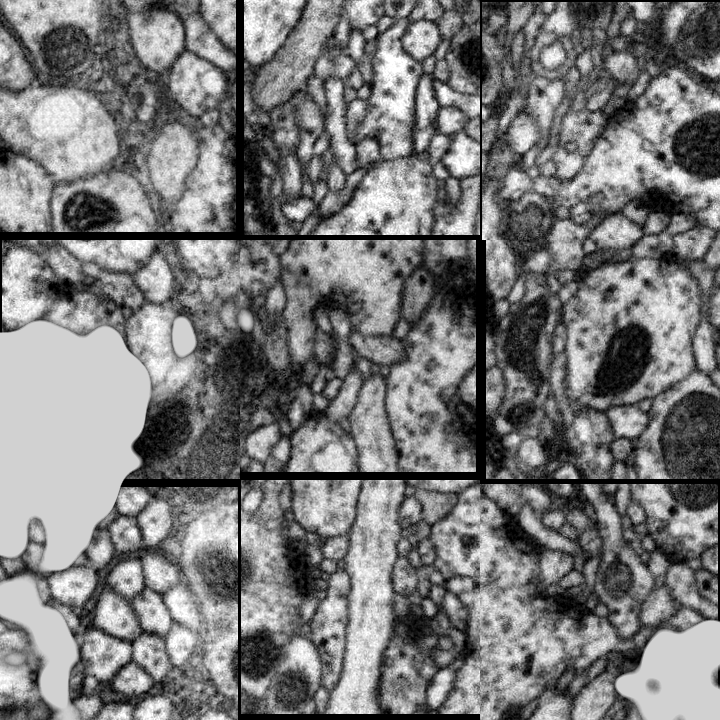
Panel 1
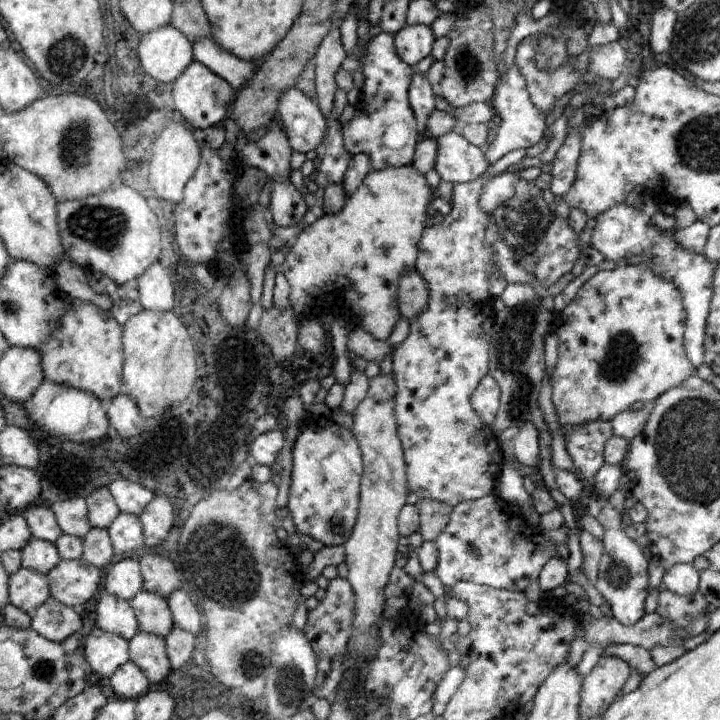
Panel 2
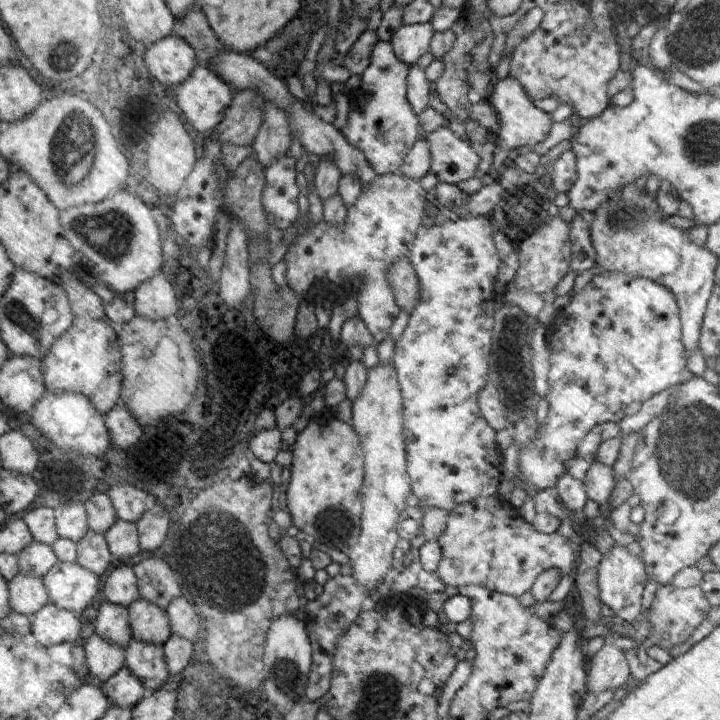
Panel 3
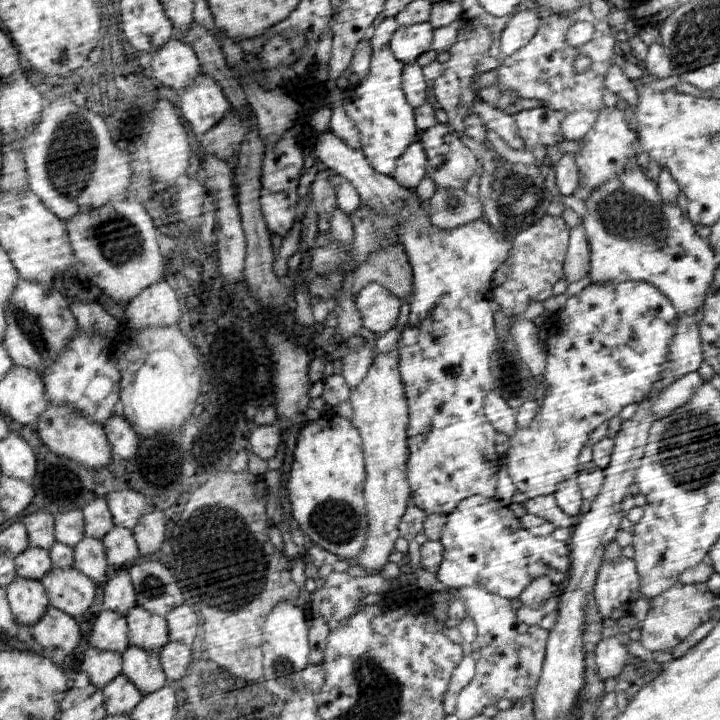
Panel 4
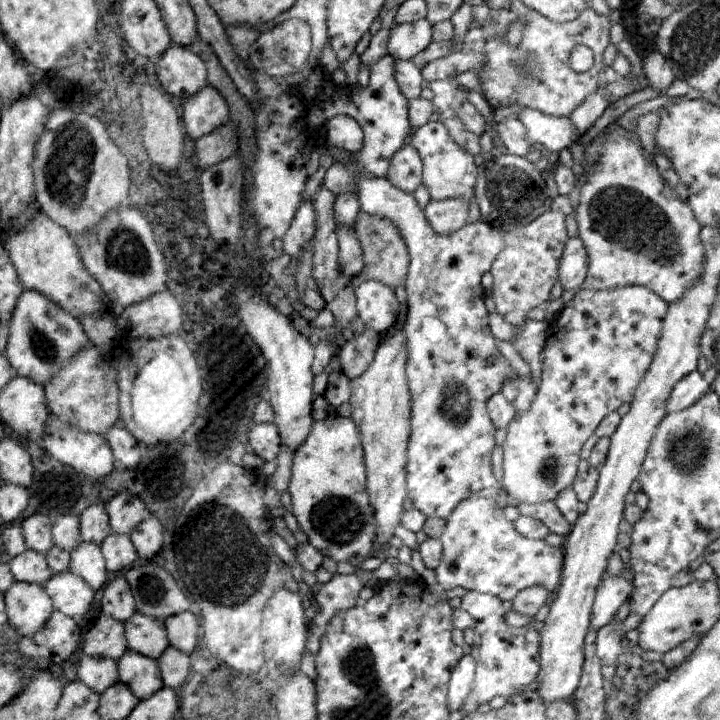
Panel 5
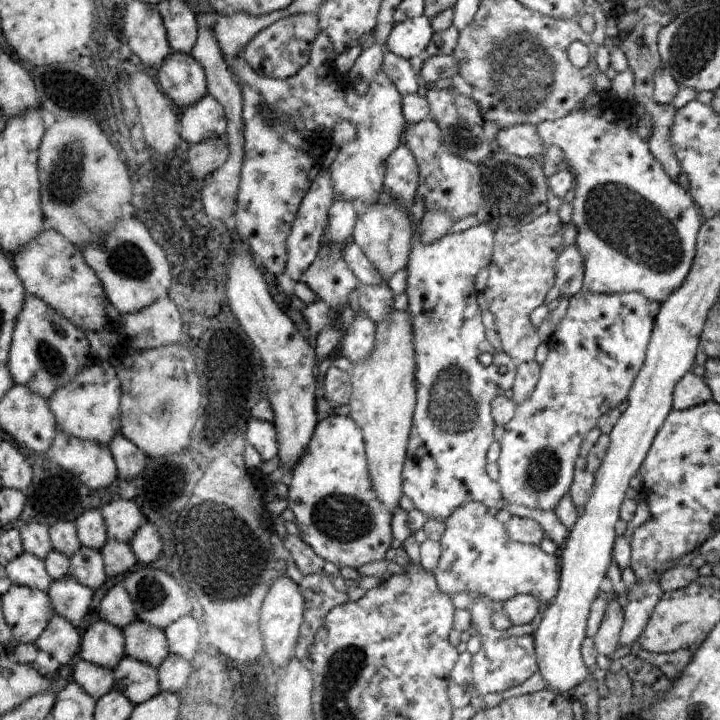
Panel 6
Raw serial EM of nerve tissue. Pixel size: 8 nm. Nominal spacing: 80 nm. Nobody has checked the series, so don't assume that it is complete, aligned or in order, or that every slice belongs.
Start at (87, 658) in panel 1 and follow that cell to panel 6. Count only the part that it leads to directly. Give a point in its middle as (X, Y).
(97, 680)

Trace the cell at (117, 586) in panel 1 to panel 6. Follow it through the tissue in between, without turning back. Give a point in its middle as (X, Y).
(118, 608)

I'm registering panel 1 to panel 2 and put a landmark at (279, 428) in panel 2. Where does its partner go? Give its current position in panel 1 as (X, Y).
(274, 419)

